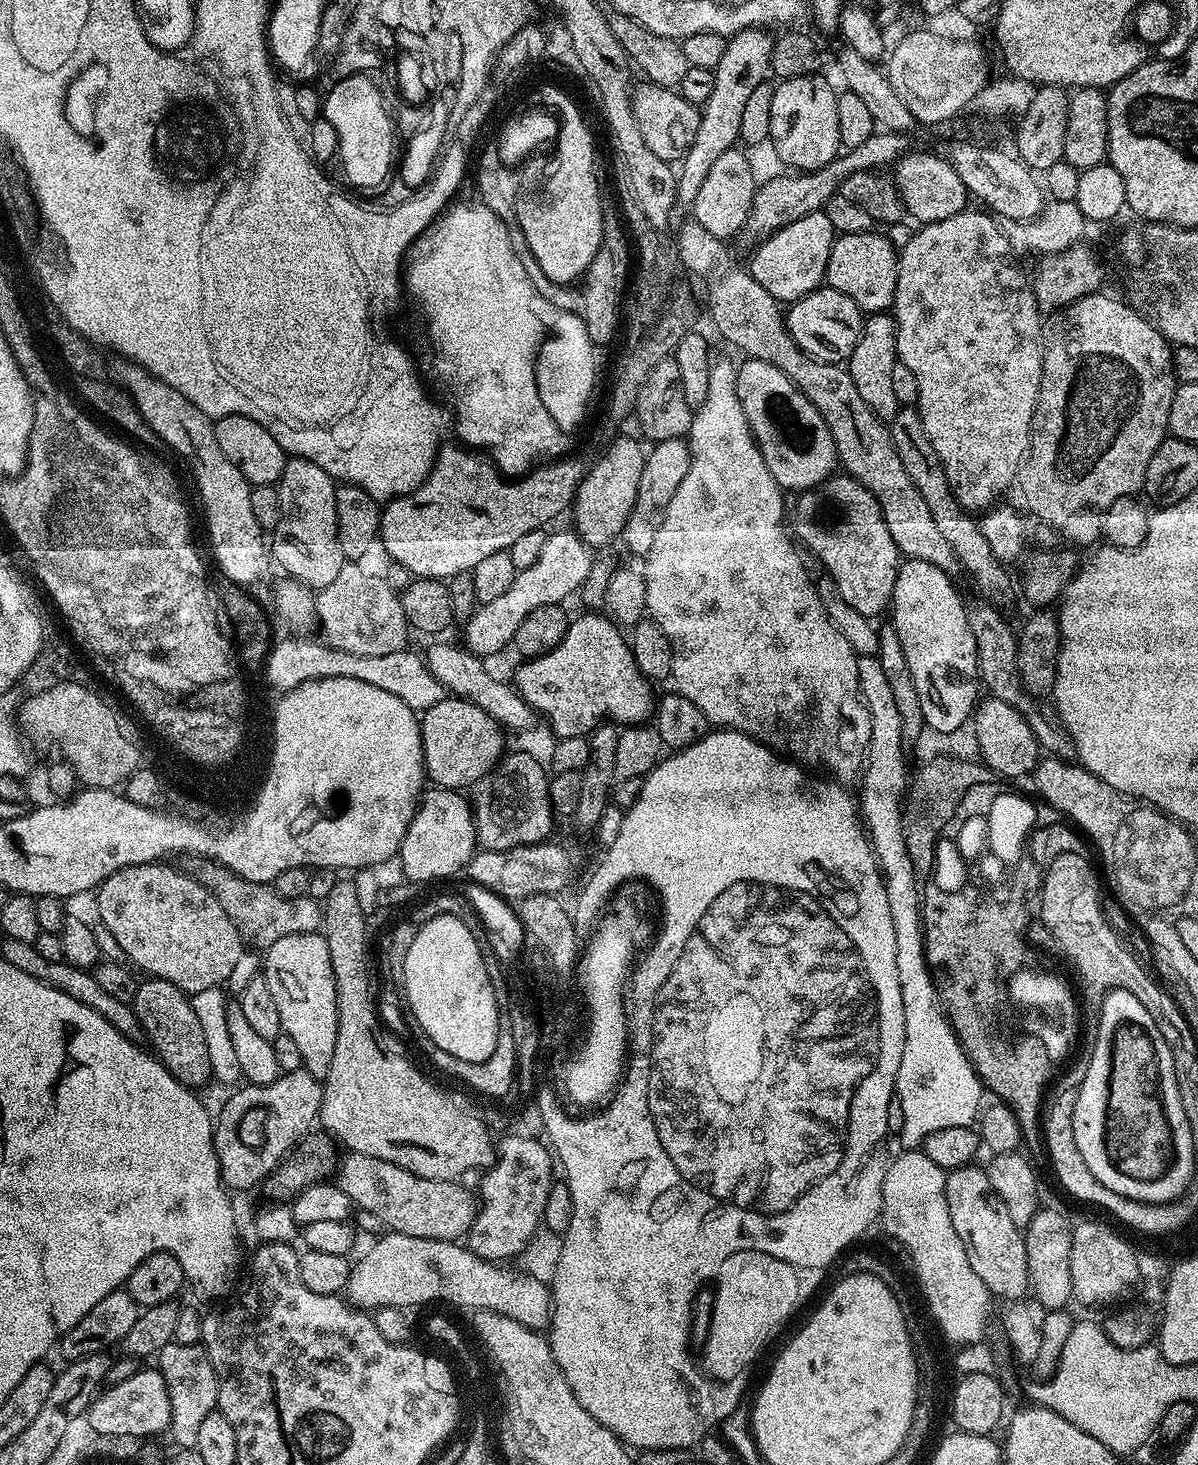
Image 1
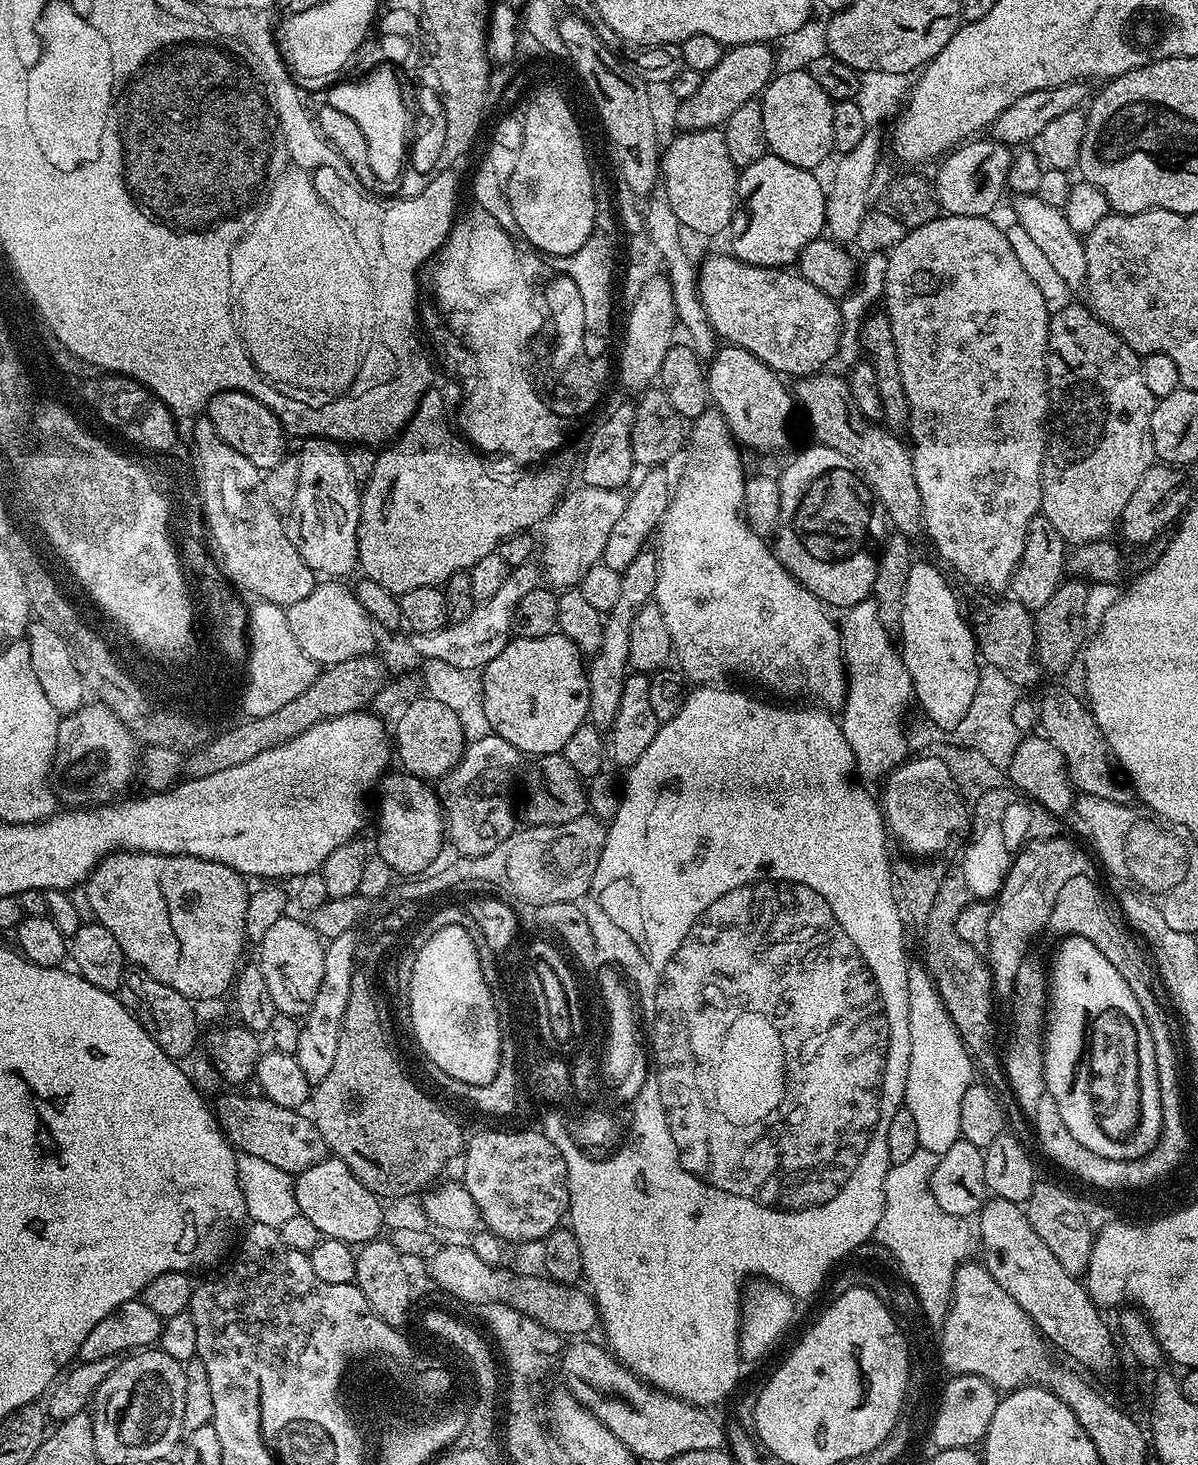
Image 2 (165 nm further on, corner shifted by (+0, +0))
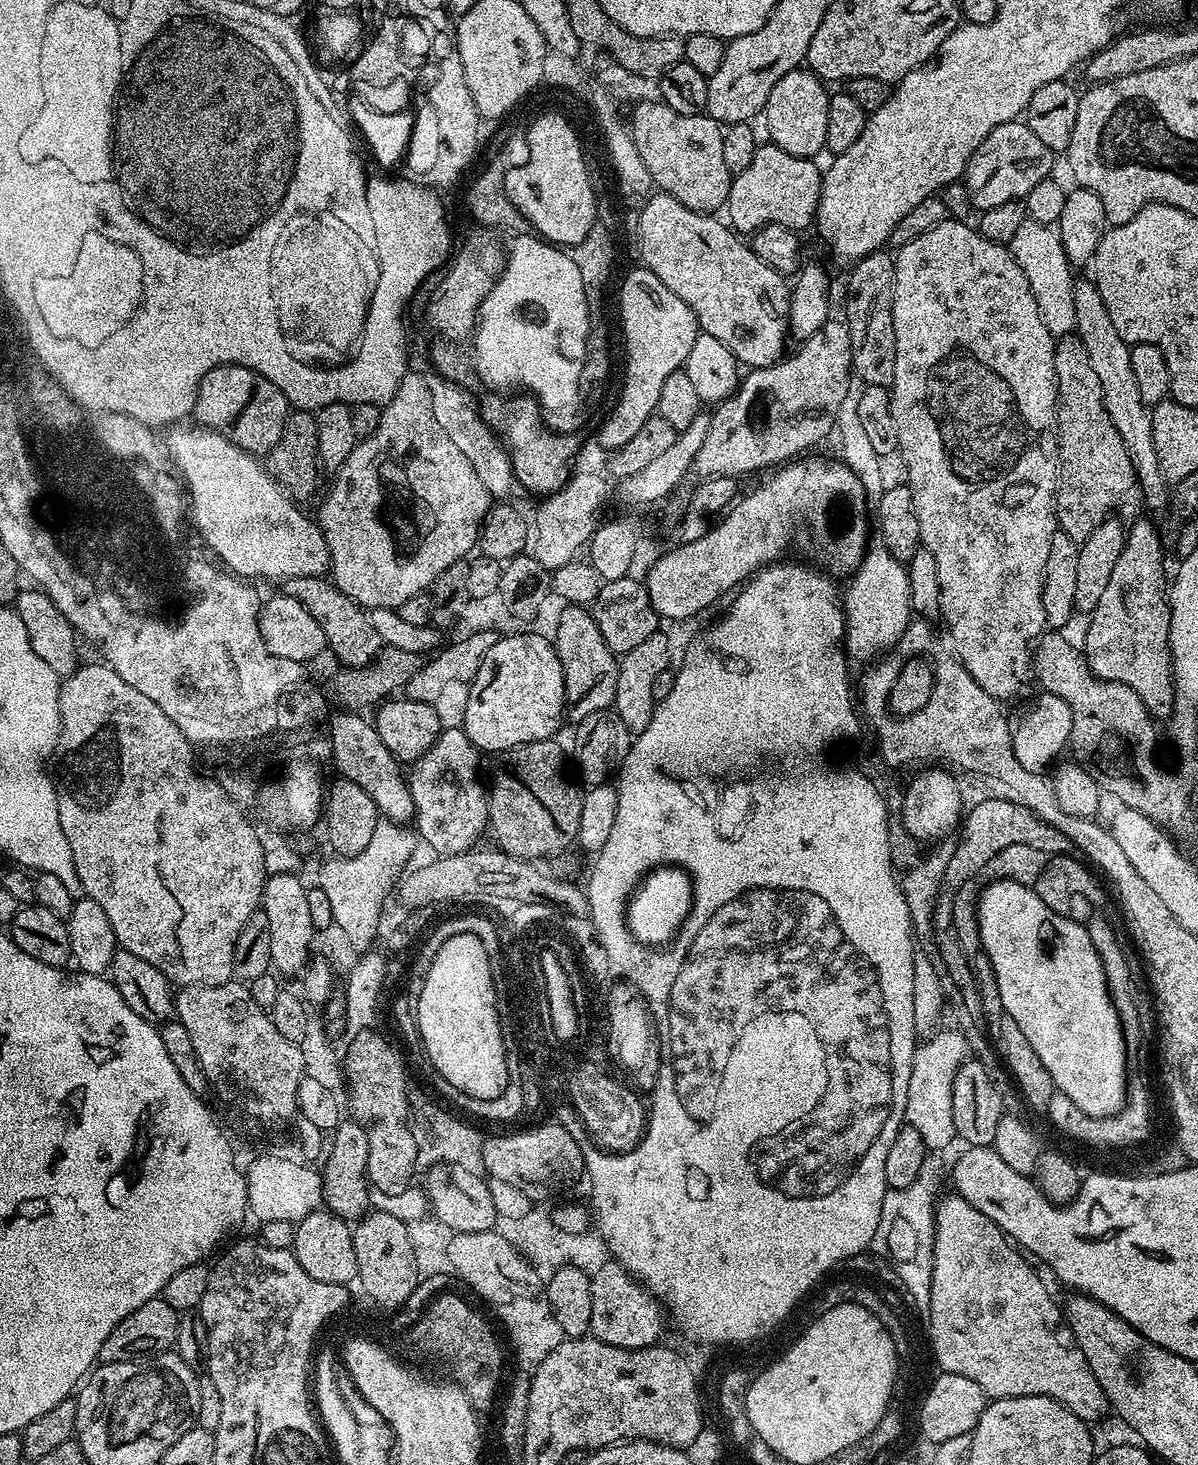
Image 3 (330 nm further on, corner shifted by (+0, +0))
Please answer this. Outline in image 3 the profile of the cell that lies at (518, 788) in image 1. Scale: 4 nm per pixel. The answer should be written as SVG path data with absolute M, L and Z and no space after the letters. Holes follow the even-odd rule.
M463 727L447 728L441 731L440 736L422 754L420 760L411 765L412 776L407 777L408 789L414 798L414 828L418 833L419 839L424 840L433 848L433 853L441 856L453 856L463 852L473 851L476 839L480 835L485 835L488 823L488 798L486 795L485 785L480 785L480 759L482 753L471 742L470 738L464 733Z

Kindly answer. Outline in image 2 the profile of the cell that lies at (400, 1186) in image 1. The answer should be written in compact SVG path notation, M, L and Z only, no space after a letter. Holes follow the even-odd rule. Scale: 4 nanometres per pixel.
M228 1090L214 1100L216 1123L228 1137L228 1143L237 1153L254 1155L278 1166L291 1174L299 1174L310 1170L318 1162L326 1159L326 1145L318 1126L311 1115L294 1108L283 1108L265 1099L260 1094L255 1096L239 1096L239 1091Z

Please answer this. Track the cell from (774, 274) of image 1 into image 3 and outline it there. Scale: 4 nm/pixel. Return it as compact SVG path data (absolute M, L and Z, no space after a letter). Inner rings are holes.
M761 143L754 154L754 162L733 175L726 205L731 227L740 234L757 232L767 224L781 224L793 230L801 230L807 224L809 227L815 221L820 201L822 172L819 167L816 169L816 163L806 156L786 154L777 144Z

